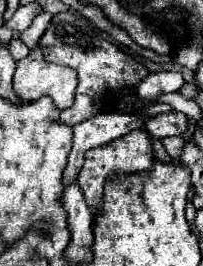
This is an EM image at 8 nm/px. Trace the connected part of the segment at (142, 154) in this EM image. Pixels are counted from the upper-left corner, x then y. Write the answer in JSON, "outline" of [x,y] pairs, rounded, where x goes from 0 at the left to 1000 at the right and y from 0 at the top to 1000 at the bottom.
{"outline":[[[670,485],[611,515],[581,515],[571,530],[542,530],[522,545],[493,545],[473,560],[433,560],[414,583],[414,628],[384,650],[384,703],[414,726],[414,756],[443,778],[453,808],[483,816],[502,786],[502,748],[512,748],[512,695],[552,658],[650,658],[650,650],[700,650],[739,643],[759,620],[759,568],[739,545],[739,508],[719,485]]]}

